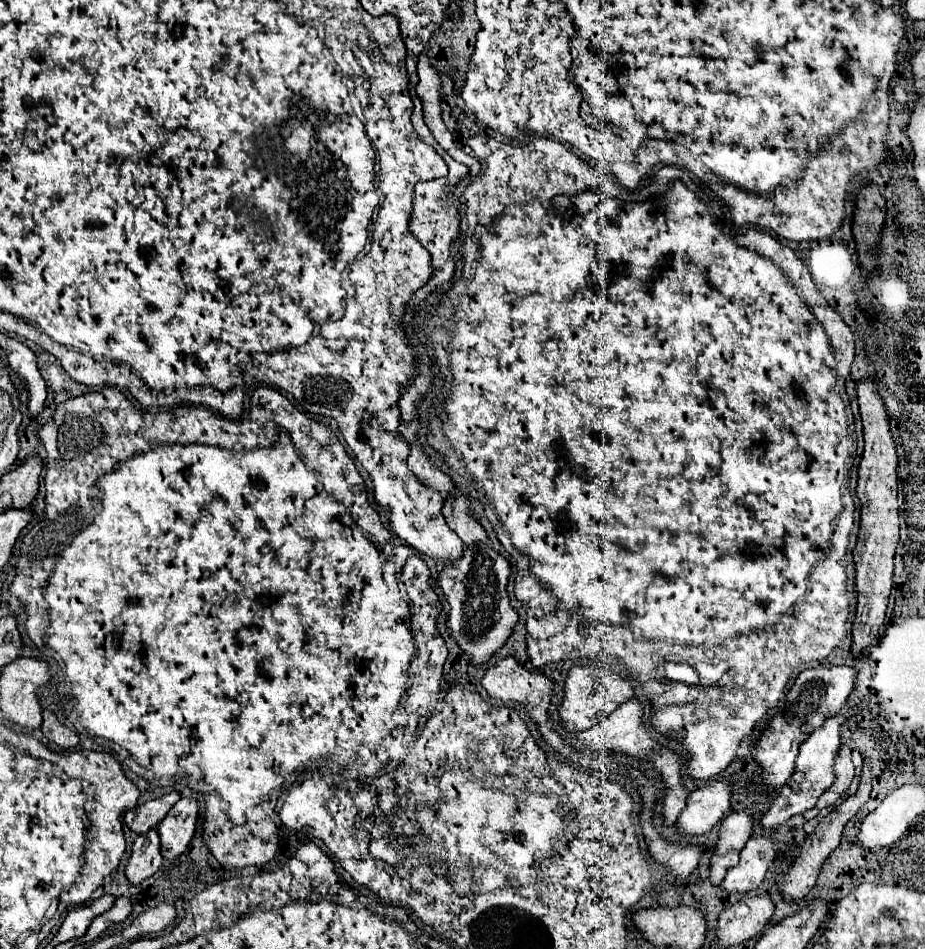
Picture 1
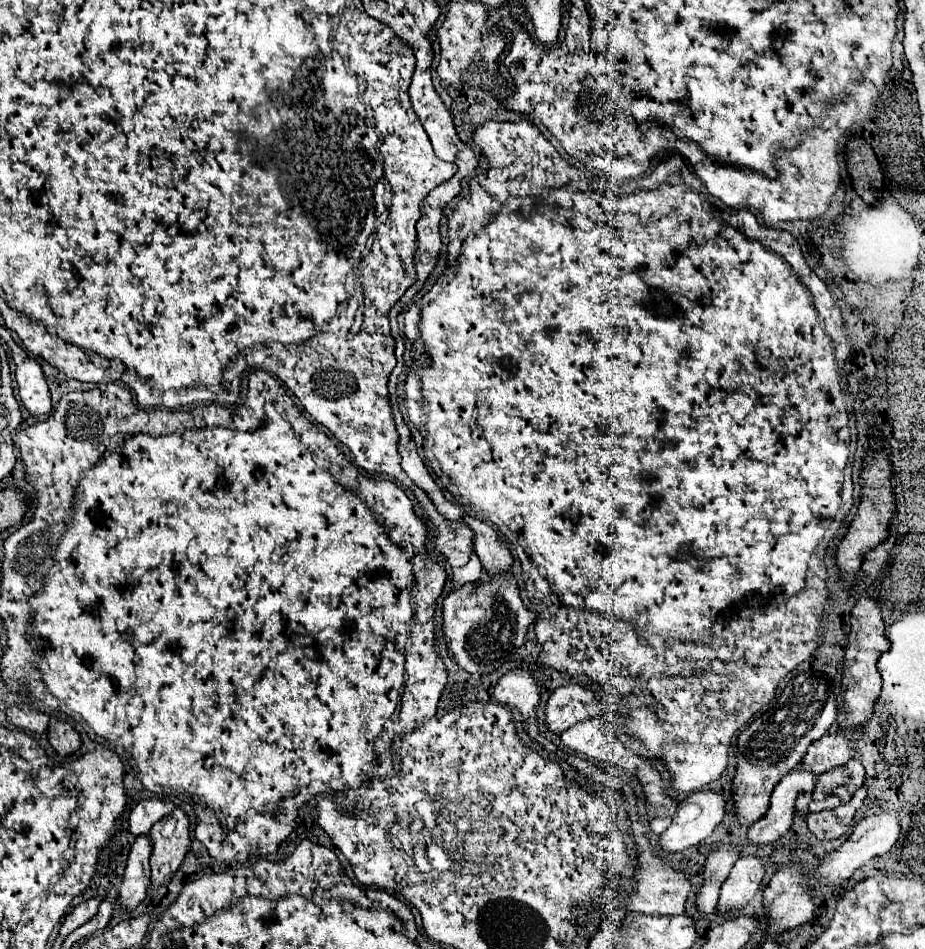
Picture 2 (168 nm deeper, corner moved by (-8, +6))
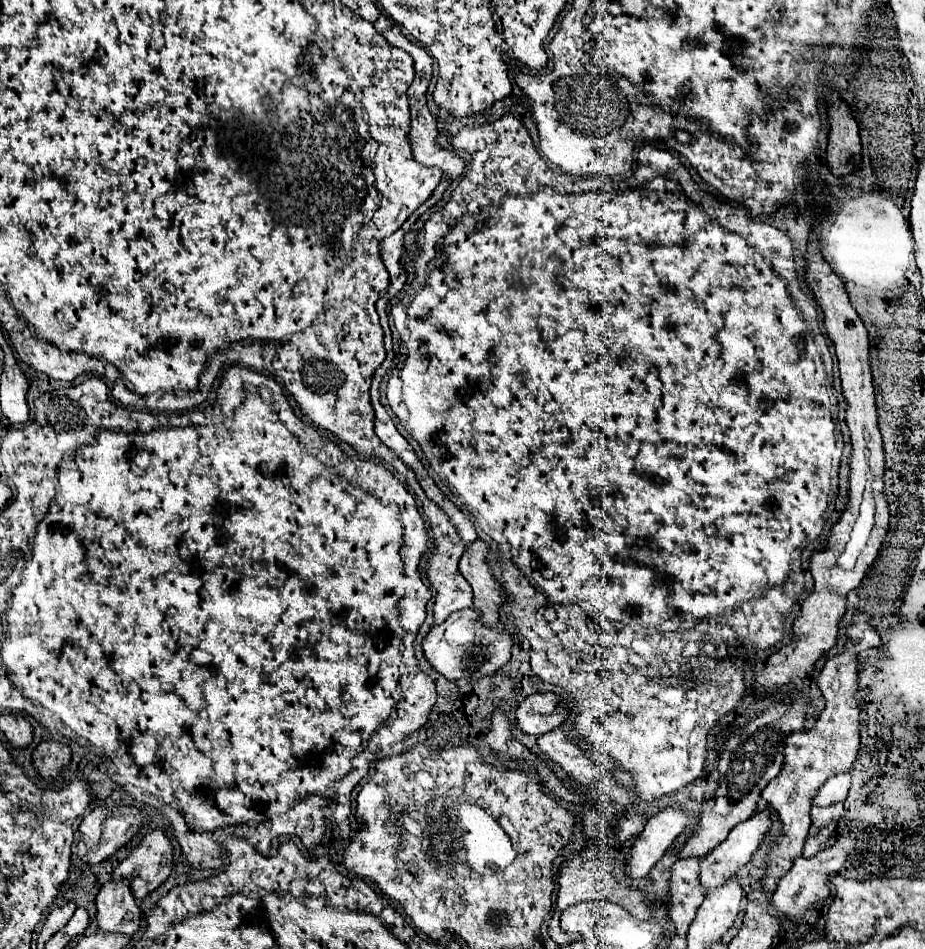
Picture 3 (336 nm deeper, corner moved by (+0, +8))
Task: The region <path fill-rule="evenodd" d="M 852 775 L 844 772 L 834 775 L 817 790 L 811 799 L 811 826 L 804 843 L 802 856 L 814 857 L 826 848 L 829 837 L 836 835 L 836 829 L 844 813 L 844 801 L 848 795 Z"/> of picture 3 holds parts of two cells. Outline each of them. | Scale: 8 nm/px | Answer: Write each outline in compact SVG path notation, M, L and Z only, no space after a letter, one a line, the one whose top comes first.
M850 772L834 775L819 787L816 795L811 799L812 806L830 807L834 803L844 802L851 783L852 775Z
M837 802L830 807L812 806L810 811L811 826L804 843L802 856L814 857L826 848L829 837L836 835L836 829L844 813L844 802Z

